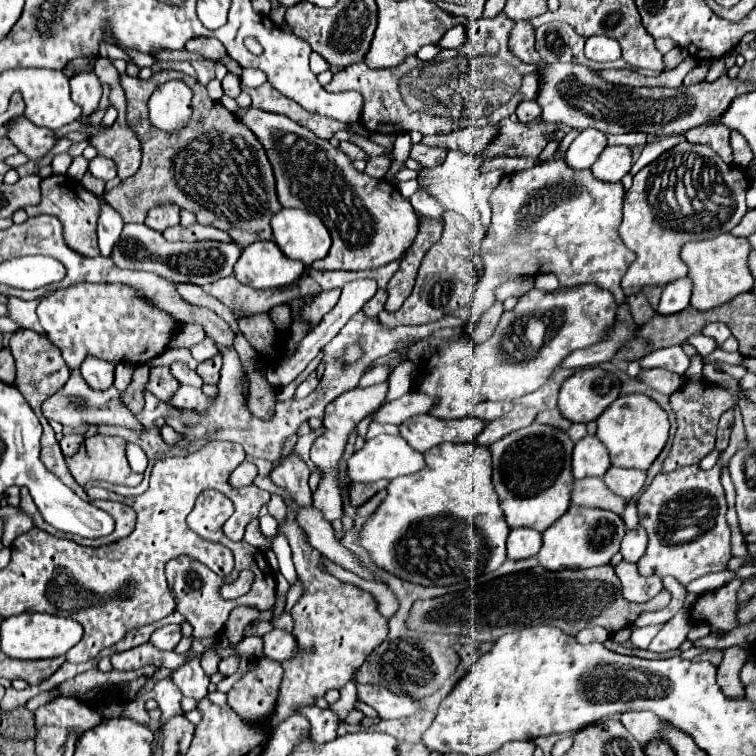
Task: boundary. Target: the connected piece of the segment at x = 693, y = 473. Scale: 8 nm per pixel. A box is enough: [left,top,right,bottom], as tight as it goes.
[638,402,744,584]

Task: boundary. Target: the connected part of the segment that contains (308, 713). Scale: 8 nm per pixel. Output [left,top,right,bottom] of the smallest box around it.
[298,706,340,742]

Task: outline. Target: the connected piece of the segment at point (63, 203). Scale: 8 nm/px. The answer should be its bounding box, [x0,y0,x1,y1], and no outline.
[24,176,100,257]

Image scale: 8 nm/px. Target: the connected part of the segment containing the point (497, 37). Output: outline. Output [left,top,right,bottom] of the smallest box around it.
[468,12,514,58]

